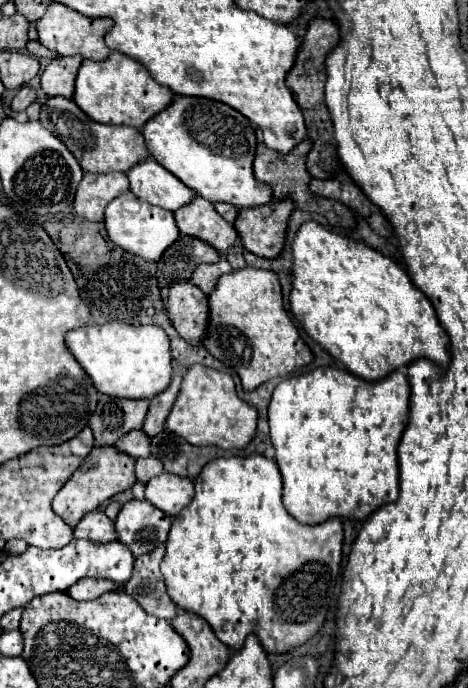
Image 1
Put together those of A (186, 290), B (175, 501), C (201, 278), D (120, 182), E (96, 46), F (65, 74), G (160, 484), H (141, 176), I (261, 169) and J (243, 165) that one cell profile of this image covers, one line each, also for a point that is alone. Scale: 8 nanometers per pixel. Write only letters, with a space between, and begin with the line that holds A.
A
B G
C
D
E
F
H
I
J

